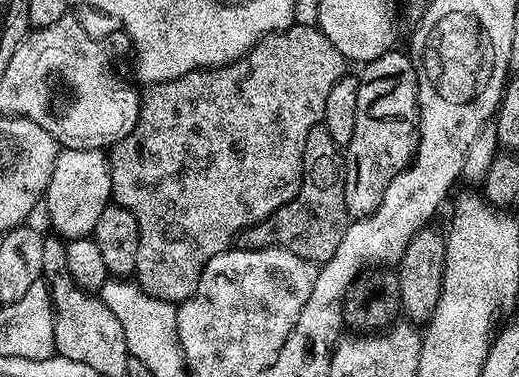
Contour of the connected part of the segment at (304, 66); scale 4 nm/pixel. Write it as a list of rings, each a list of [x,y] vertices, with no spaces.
[[[291,25],[287,30],[279,30],[277,34],[265,34],[264,39],[254,48],[244,53],[244,57],[229,66],[215,66],[212,70],[195,70],[186,76],[178,76],[169,82],[153,82],[143,91],[140,100],[138,124],[130,136],[118,140],[108,154],[108,171],[112,185],[112,202],[115,205],[134,212],[134,220],[138,220],[138,264],[134,282],[145,290],[150,297],[179,304],[192,295],[198,288],[198,280],[210,260],[222,252],[233,249],[236,237],[246,228],[266,220],[278,208],[282,208],[294,196],[298,196],[298,188],[304,183],[304,153],[306,152],[306,136],[310,128],[321,125],[326,112],[326,96],[330,96],[330,88],[346,73],[346,59],[330,40],[316,26]]]

